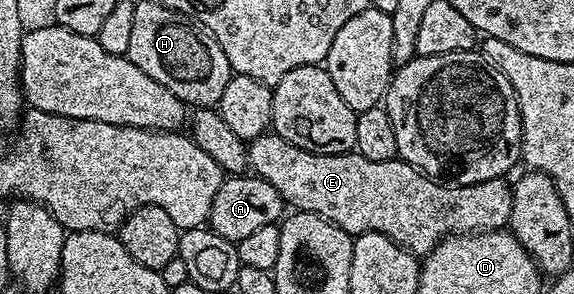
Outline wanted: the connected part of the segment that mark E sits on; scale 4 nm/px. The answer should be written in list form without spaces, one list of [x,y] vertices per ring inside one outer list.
[[[273,134],[257,136],[249,141],[248,147],[253,175],[276,186],[283,201],[289,207],[291,204],[291,209],[316,214],[340,226],[340,230],[349,232],[353,237],[365,232],[379,232],[419,258],[425,258],[433,252],[438,241],[447,236],[461,236],[468,232],[497,232],[505,229],[510,223],[512,187],[509,183],[505,184],[507,181],[502,178],[476,182],[468,186],[443,184],[428,179],[423,172],[417,172],[411,164],[406,164],[401,158],[388,162],[368,162],[368,158],[359,156],[357,151],[316,154],[300,150],[300,146],[292,146],[292,142]]]

